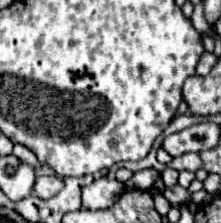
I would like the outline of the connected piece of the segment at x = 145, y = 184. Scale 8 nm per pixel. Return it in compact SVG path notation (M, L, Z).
M145 169L145 171L137 171L133 173L133 177L125 183L127 189L151 189L155 185L155 181L161 179L161 173L157 169Z

